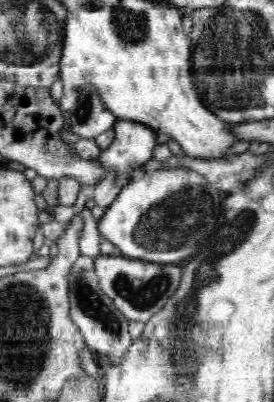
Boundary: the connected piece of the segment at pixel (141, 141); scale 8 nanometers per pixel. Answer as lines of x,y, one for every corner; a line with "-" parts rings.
118,120
114,124
114,140
106,150
101,151
98,158
107,173
91,189
97,206
107,209
122,188
139,174
139,169
148,164
148,160
153,158
157,136
158,133
140,122

